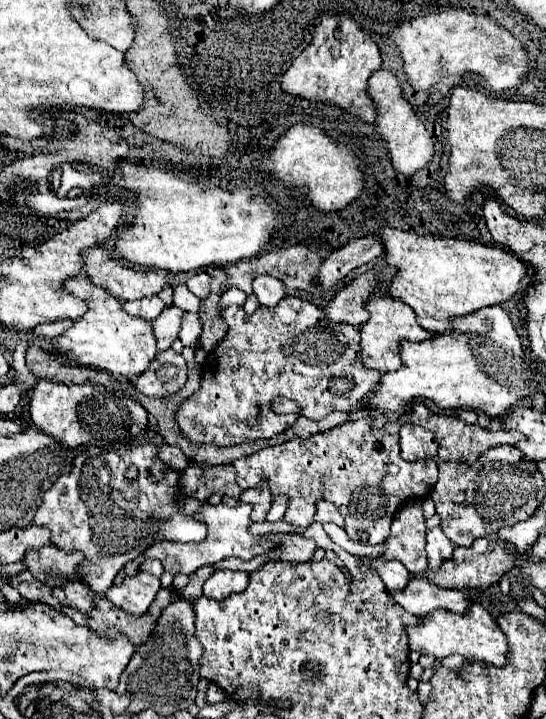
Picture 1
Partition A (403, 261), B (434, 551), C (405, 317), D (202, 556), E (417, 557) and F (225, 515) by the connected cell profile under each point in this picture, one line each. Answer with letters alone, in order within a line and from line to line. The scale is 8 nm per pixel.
A
B
C
D F
E

